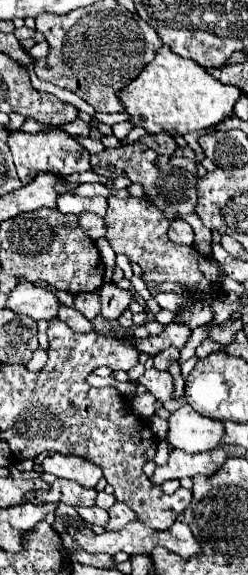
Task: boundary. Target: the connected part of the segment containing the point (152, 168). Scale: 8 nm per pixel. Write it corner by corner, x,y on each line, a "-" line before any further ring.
140,142
118,146
118,148
106,148
100,154
90,156
92,172
106,178
126,177
130,182
142,184
144,194
150,198
150,202
156,208
162,208
166,212
168,220
176,220
182,214
192,214
198,198
198,176
192,172
186,172
184,168
174,168
170,164
170,158
156,154
154,150
146,148

